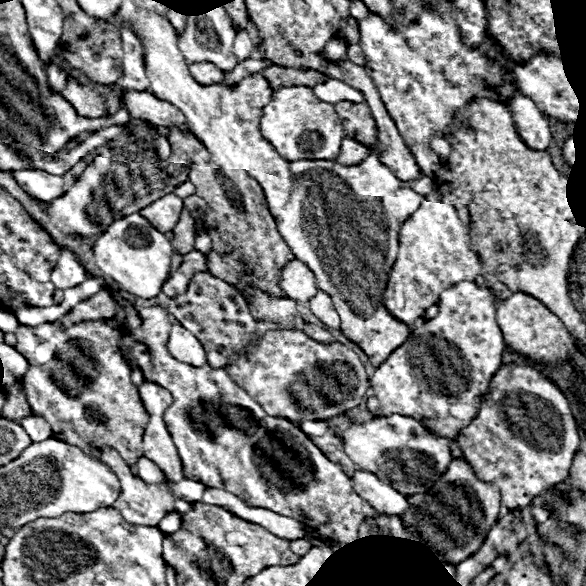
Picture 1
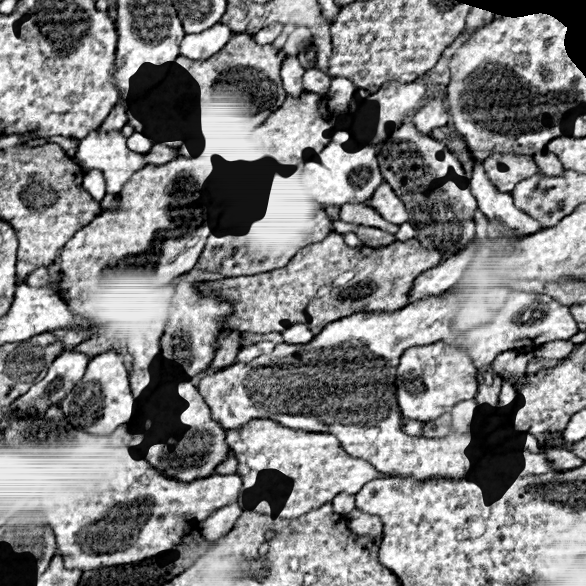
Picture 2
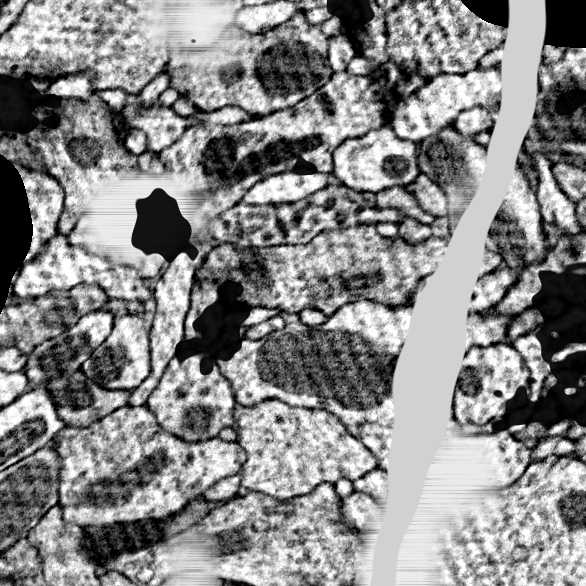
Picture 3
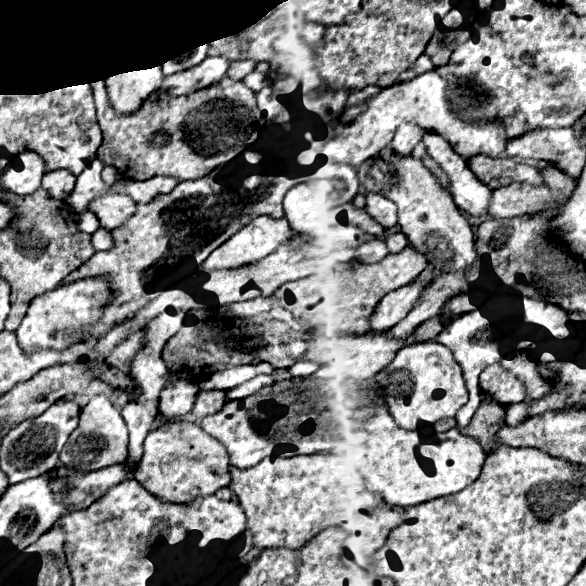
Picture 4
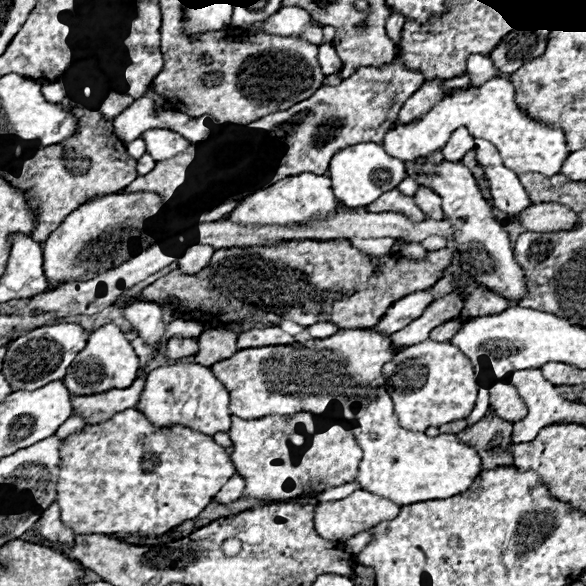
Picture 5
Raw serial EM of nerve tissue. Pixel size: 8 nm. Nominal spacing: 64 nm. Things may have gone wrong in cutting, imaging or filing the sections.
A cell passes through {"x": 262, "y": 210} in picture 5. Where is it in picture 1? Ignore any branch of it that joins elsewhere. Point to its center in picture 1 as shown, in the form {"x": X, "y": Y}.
{"x": 183, "y": 345}

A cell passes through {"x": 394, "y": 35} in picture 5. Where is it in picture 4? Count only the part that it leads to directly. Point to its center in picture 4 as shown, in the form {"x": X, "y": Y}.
{"x": 314, "y": 33}

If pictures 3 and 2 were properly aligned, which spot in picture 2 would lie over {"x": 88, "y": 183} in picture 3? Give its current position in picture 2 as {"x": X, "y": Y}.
{"x": 44, "y": 230}

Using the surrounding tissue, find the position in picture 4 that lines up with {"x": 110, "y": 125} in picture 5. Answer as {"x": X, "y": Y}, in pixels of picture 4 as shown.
{"x": 60, "y": 204}

